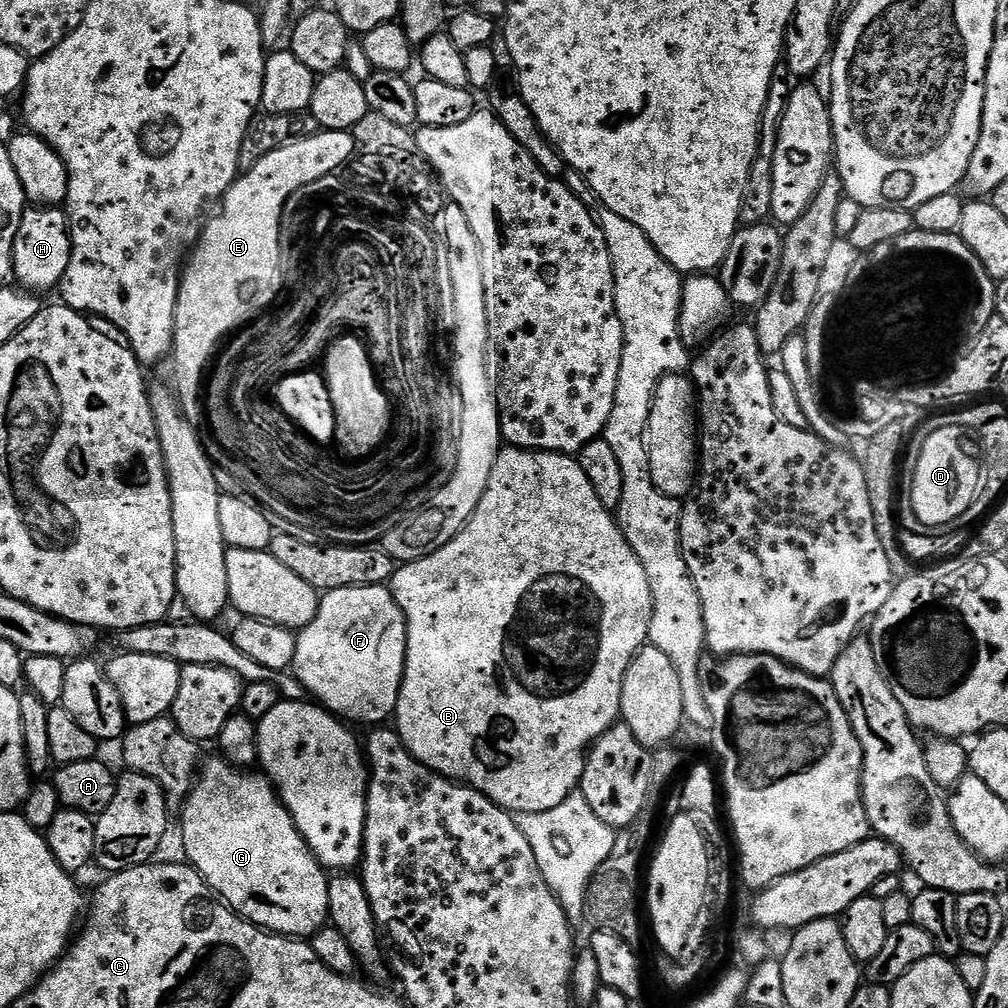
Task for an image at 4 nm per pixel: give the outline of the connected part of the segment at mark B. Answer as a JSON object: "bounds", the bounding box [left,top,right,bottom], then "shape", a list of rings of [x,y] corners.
{"bounds":[390,447,652,814],"shape":[[[501,447],[494,470],[490,470],[488,488],[468,519],[468,525],[453,540],[446,542],[442,550],[434,550],[434,554],[421,560],[400,564],[392,575],[390,587],[408,624],[408,649],[394,713],[394,728],[410,754],[440,776],[478,790],[513,814],[554,810],[554,806],[573,795],[592,745],[621,719],[622,682],[636,653],[649,643],[648,627],[652,621],[652,591],[646,570],[642,562],[638,562],[638,554],[630,550],[630,542],[626,542],[617,517],[598,502],[598,494],[594,494],[594,486],[590,486],[590,478],[586,478],[579,459],[562,452]]]}

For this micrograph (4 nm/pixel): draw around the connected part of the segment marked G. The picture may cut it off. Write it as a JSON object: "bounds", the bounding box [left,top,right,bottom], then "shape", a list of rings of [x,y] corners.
{"bounds":[180,758,330,936],"shape":[[[223,758],[215,759],[199,769],[198,779],[182,805],[184,817],[180,820],[180,832],[184,835],[187,863],[195,868],[196,873],[219,899],[257,928],[263,928],[277,936],[315,936],[330,920],[329,873],[324,865],[317,862],[315,854],[302,838],[294,818],[286,810],[279,792],[272,787],[272,781],[267,775],[256,770],[235,768]]]}

